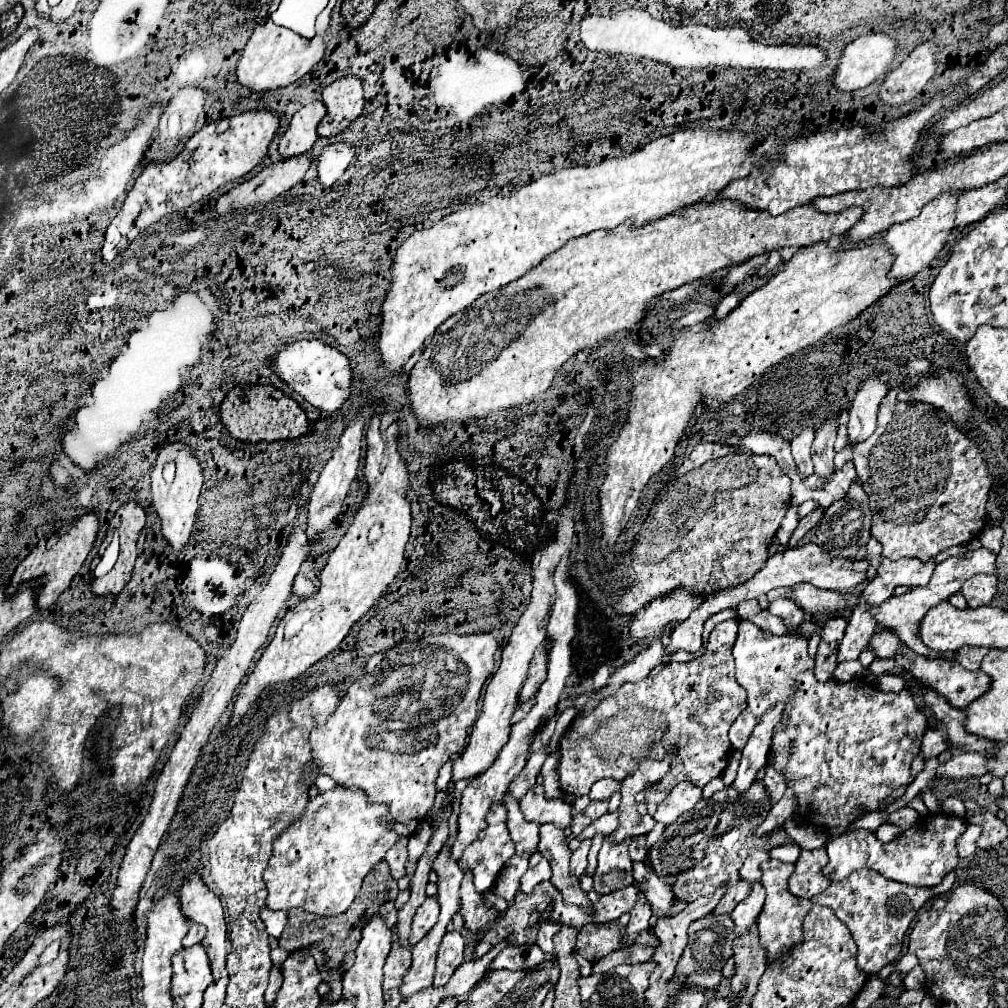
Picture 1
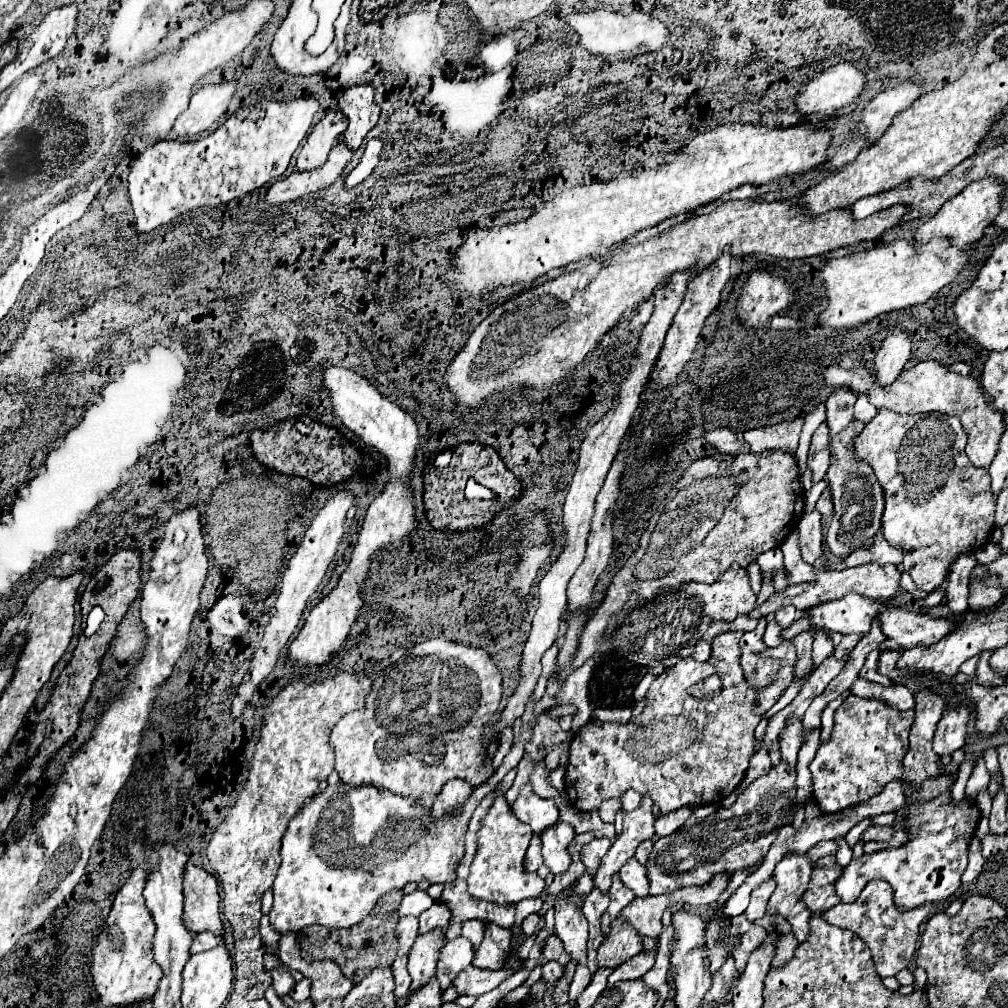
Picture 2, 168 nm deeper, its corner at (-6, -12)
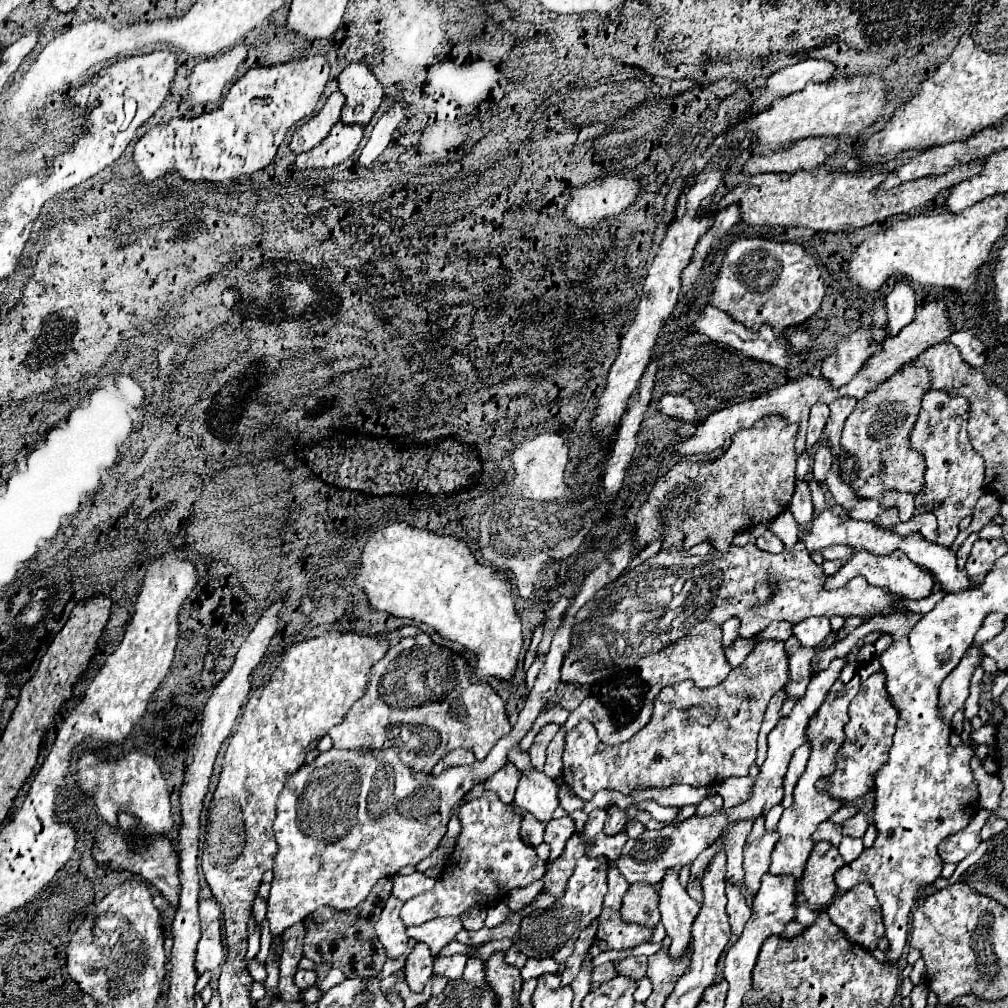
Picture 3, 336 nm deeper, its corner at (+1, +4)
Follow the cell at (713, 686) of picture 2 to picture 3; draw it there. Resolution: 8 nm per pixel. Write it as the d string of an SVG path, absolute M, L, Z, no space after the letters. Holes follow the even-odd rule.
M710 540L700 542L690 550L668 548L668 550L660 550L656 556L642 562L640 566L626 570L622 576L612 580L604 590L598 590L594 598L586 602L584 608L578 610L574 618L576 630L572 636L574 640L572 652L566 654L566 660L562 662L562 682L584 686L590 682L590 674L594 672L608 672L608 670L612 672L616 668L638 668L642 672L642 680L649 686L655 684L670 686L678 680L692 678L700 688L710 688L714 684L720 684L730 672L728 662L724 660L724 646L722 646L722 624L730 618L740 620L742 634L756 636L774 620L786 620L786 622L798 624L810 616L870 618L876 614L892 614L894 610L906 612L904 608L892 606L898 600L902 598L886 592L884 588L868 584L866 578L862 576L856 576L844 588L826 590L824 570L810 558L802 542L796 542L792 548L786 548L780 554L762 552L754 544L734 546L726 554L722 554L714 550ZM756 584L766 584L766 586L776 584L770 590L770 596L766 602L760 602L758 596L754 594ZM650 622L656 624L654 630L638 630Z

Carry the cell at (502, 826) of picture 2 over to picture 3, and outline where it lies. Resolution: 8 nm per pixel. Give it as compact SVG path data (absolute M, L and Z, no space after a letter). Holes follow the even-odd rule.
M484 792L482 798L464 804L458 810L458 820L460 820L462 830L456 838L456 848L454 848L448 864L444 866L442 874L436 878L434 888L430 890L430 894L424 892L420 896L410 898L408 902L404 902L404 906L400 910L400 916L402 916L406 926L418 926L418 924L424 924L428 920L444 918L444 916L460 916L472 906L484 906L484 904L494 902L494 900L498 902L510 890L524 888L524 886L532 884L534 880L540 880L546 872L546 862L542 862L536 856L536 850L532 846L524 844L520 838L520 822L522 822L520 816L508 804L498 800L496 792Z

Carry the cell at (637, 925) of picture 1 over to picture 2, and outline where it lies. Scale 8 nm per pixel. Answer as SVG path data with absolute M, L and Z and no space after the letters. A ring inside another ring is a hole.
M659 944L655 946L655 950L643 950L641 954L633 956L631 960L623 962L617 970L611 972L609 976L609 986L613 986L617 980L637 980L643 978L643 974L653 966L655 962L655 952L657 952Z

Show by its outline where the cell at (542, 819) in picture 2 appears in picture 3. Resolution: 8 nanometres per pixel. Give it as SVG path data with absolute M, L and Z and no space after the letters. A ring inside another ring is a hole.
M508 762L502 770L498 770L494 776L490 776L484 782L484 786L486 786L486 790L494 790L500 796L502 802L512 804L514 802L514 790L518 786L518 780L520 780L518 768L512 762Z

